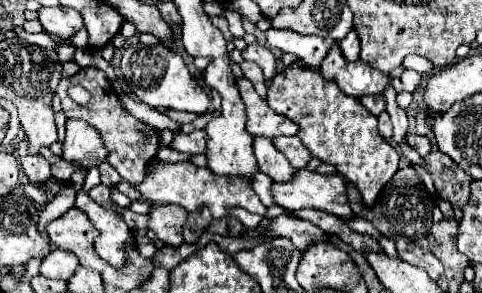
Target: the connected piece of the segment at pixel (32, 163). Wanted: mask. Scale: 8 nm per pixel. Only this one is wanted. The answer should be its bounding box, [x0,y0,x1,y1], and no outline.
[17,140,51,184]

